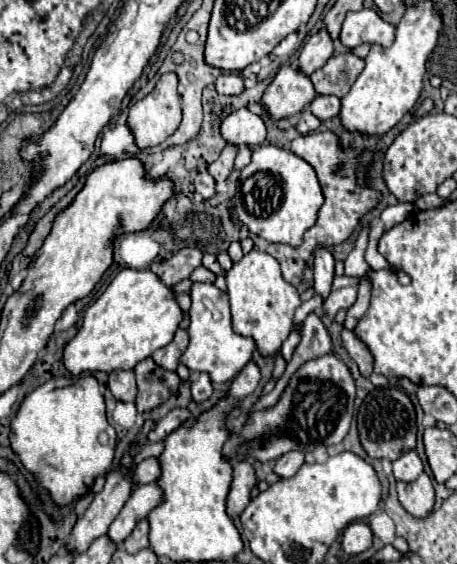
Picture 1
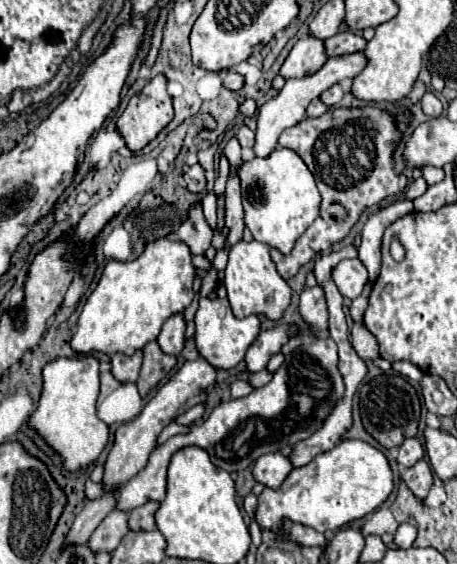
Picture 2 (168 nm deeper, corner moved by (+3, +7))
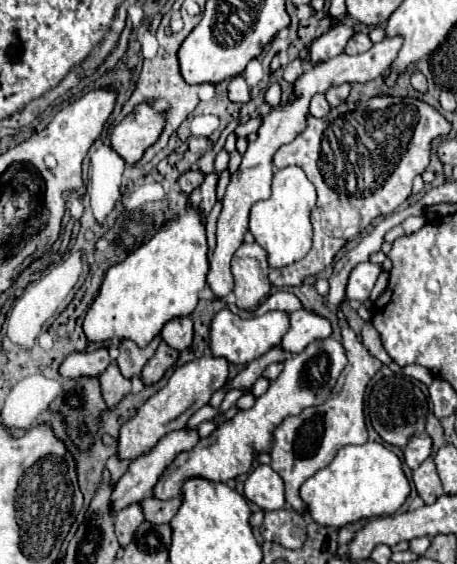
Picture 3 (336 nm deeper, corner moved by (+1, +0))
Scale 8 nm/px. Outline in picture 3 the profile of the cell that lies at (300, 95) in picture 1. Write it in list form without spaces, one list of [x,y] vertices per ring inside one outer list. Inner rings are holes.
[[[343,23],[343,25],[337,25],[335,29],[327,31],[319,39],[315,39],[307,49],[309,63],[319,65],[319,63],[325,63],[325,61],[341,55],[343,47],[345,47],[345,43],[349,41],[351,35],[353,35],[353,29]]]

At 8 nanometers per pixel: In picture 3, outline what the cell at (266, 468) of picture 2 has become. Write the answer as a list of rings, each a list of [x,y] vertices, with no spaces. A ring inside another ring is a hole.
[[[259,465],[245,481],[245,497],[265,511],[285,507],[285,485],[271,465]]]

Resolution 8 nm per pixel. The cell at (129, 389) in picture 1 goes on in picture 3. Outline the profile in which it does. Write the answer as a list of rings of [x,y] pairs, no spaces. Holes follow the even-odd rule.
[[[155,337],[147,347],[139,349],[135,343],[131,341],[123,341],[119,345],[119,357],[117,357],[117,365],[121,369],[121,375],[127,379],[133,379],[135,375],[141,373],[141,369],[145,367],[145,363],[153,357],[157,345],[159,345],[161,337]]]

